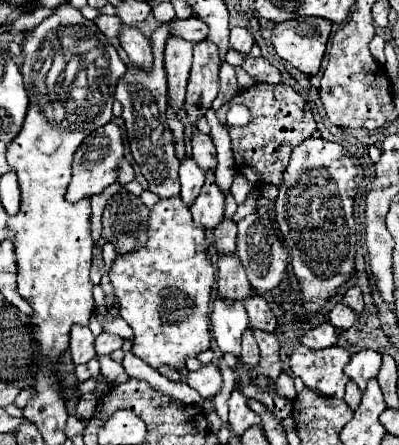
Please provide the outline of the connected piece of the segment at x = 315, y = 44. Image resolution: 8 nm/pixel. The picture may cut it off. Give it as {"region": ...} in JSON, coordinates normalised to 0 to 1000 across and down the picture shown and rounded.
{"region":[[[739,40],[699,49],[684,63],[684,108],[699,130],[769,171],[799,162],[820,81],[830,76],[830,49],[810,40]]]}

